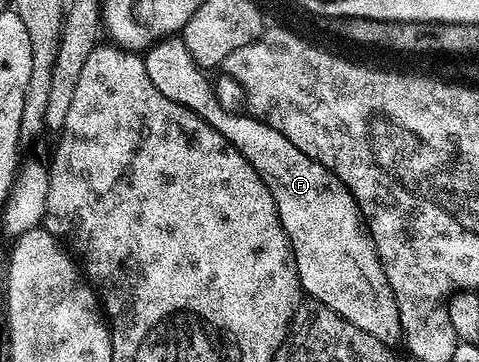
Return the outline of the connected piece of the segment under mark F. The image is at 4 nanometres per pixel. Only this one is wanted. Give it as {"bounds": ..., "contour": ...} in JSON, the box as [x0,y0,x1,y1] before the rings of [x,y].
{"bounds":[145,38,402,346],"contour":[[[162,38],[145,49],[148,78],[164,98],[180,102],[192,114],[204,118],[260,174],[276,202],[280,222],[294,251],[294,261],[303,293],[324,306],[336,310],[340,318],[360,326],[372,338],[394,346],[402,340],[402,323],[392,286],[378,261],[378,251],[364,227],[362,211],[352,198],[348,186],[336,178],[320,162],[308,158],[304,150],[296,150],[284,134],[268,126],[256,116],[237,116],[214,97],[214,88],[205,71],[199,68],[181,38]]]}

